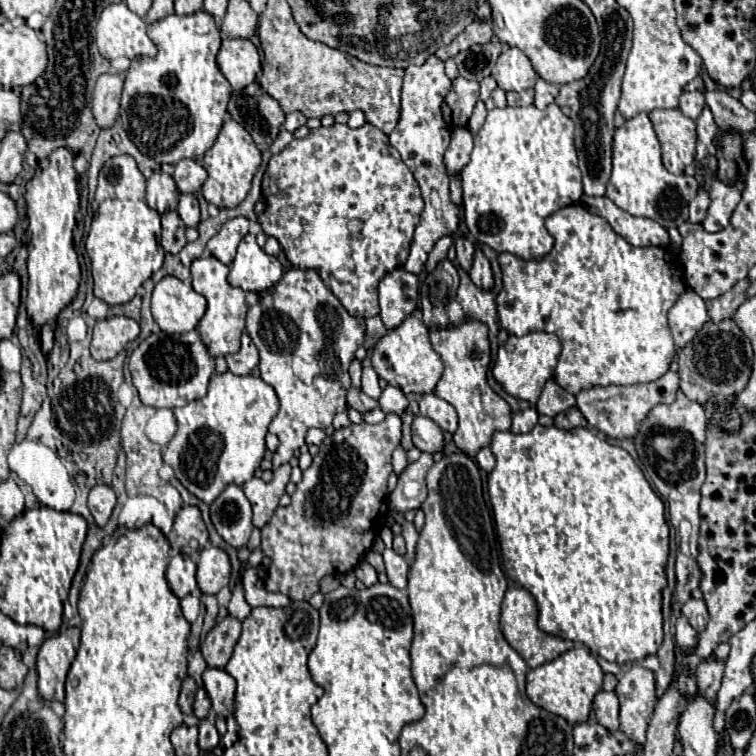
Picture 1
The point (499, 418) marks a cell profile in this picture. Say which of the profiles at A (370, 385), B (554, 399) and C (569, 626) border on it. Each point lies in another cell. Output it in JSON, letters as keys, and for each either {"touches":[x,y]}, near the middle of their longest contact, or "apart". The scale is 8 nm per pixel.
{"A":"apart","B":"apart","C":{"touches":[495,432]}}

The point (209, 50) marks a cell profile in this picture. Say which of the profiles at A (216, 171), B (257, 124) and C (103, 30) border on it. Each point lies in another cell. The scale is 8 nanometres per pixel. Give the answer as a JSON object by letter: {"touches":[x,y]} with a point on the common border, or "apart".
{"A":{"touches":[215,139]},"B":{"touches":[227,103]},"C":{"touches":[153,43]}}

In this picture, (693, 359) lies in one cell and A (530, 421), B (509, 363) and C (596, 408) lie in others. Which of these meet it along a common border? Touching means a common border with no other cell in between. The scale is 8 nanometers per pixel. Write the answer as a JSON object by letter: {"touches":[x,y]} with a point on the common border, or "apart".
{"A":"apart","B":"apart","C":{"touches":[678,379]}}

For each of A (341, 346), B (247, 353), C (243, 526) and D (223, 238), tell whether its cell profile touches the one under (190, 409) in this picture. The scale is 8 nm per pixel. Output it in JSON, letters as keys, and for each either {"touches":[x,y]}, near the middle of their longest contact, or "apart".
{"A":{"touches":[277,399]},"B":{"touches":[238,373]},"C":{"touches":[223,489]},"D":"apart"}

